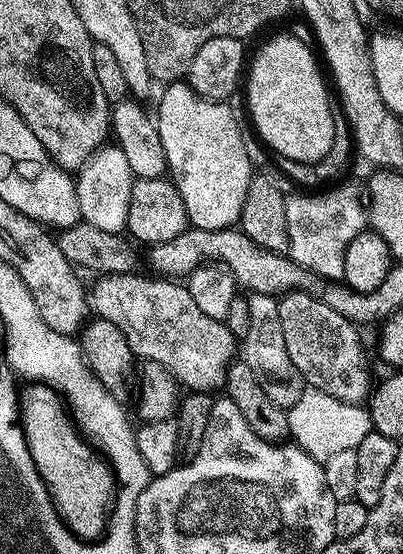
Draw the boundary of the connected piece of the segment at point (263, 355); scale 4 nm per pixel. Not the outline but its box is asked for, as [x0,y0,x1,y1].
[241,294,305,408]

